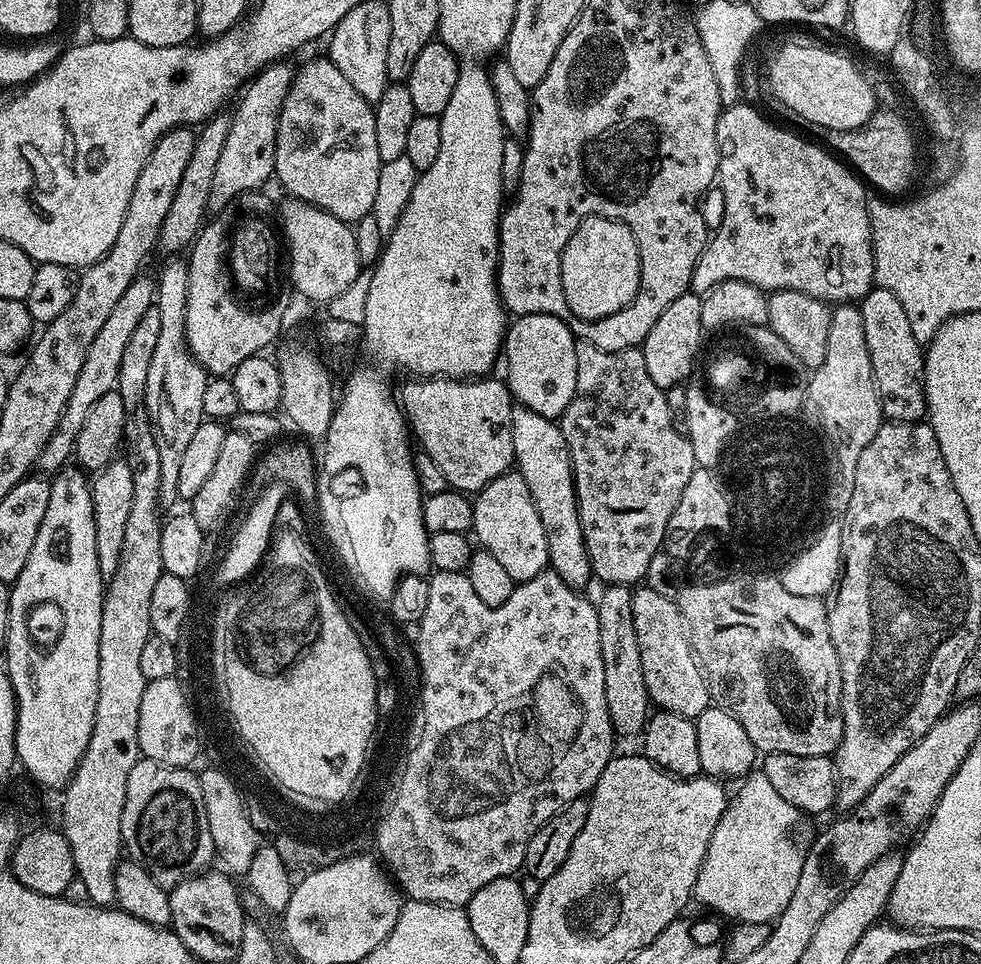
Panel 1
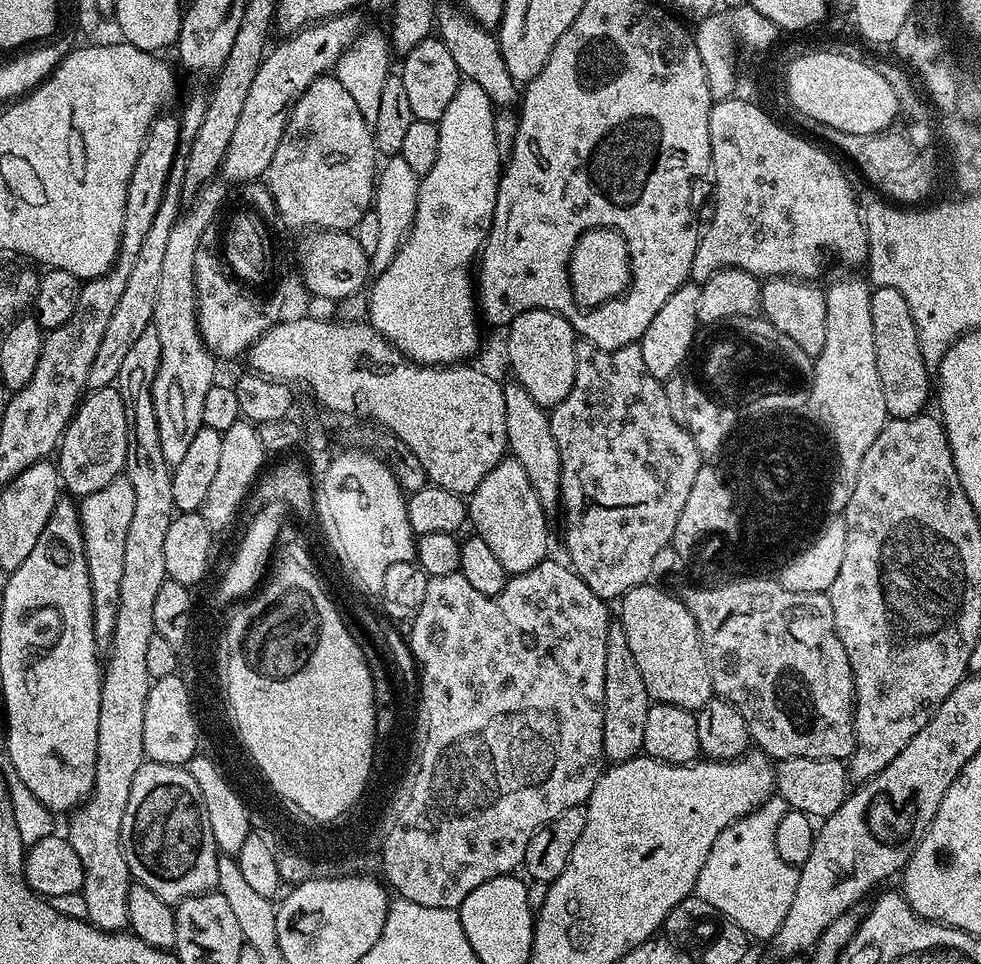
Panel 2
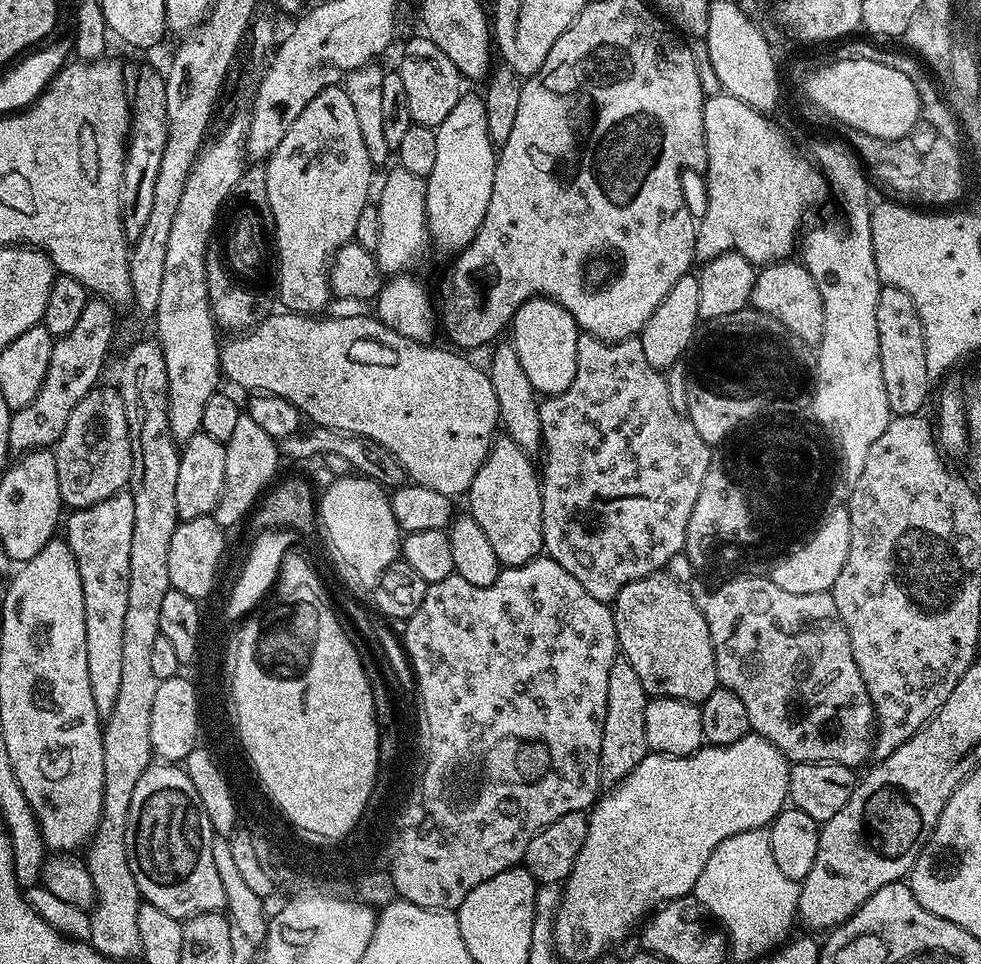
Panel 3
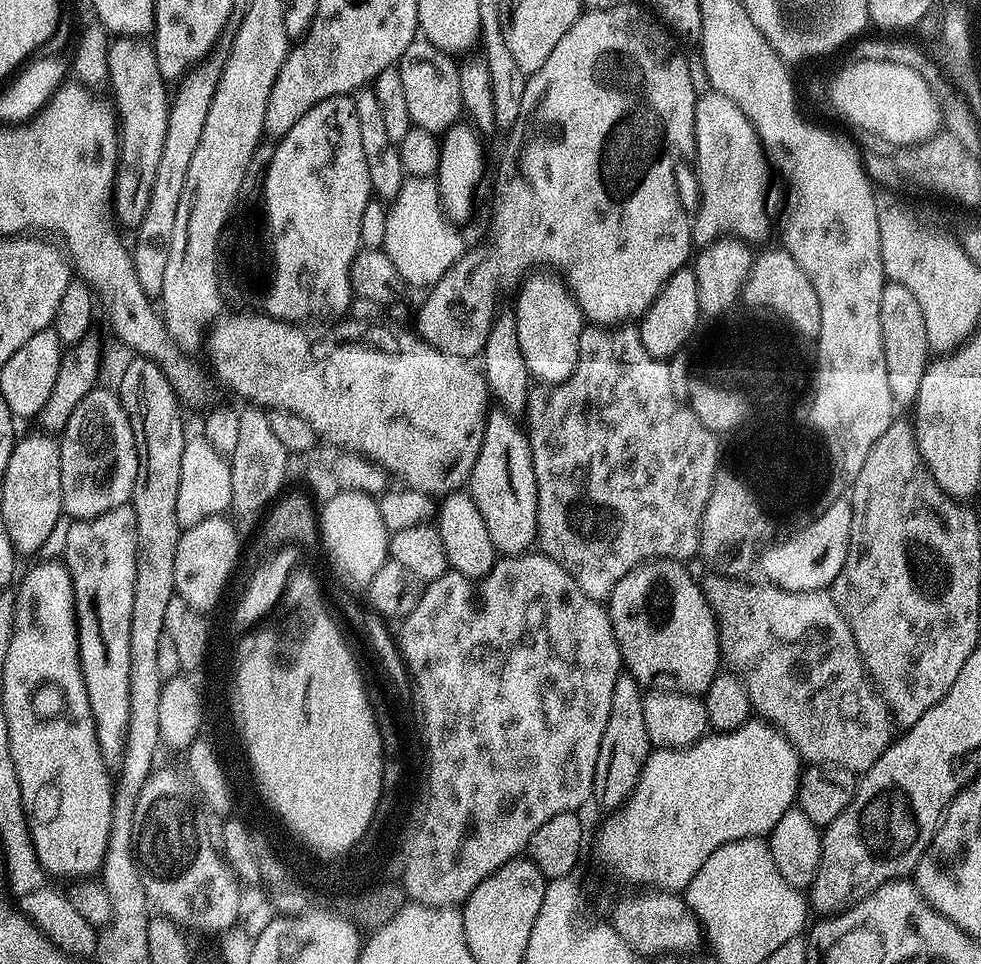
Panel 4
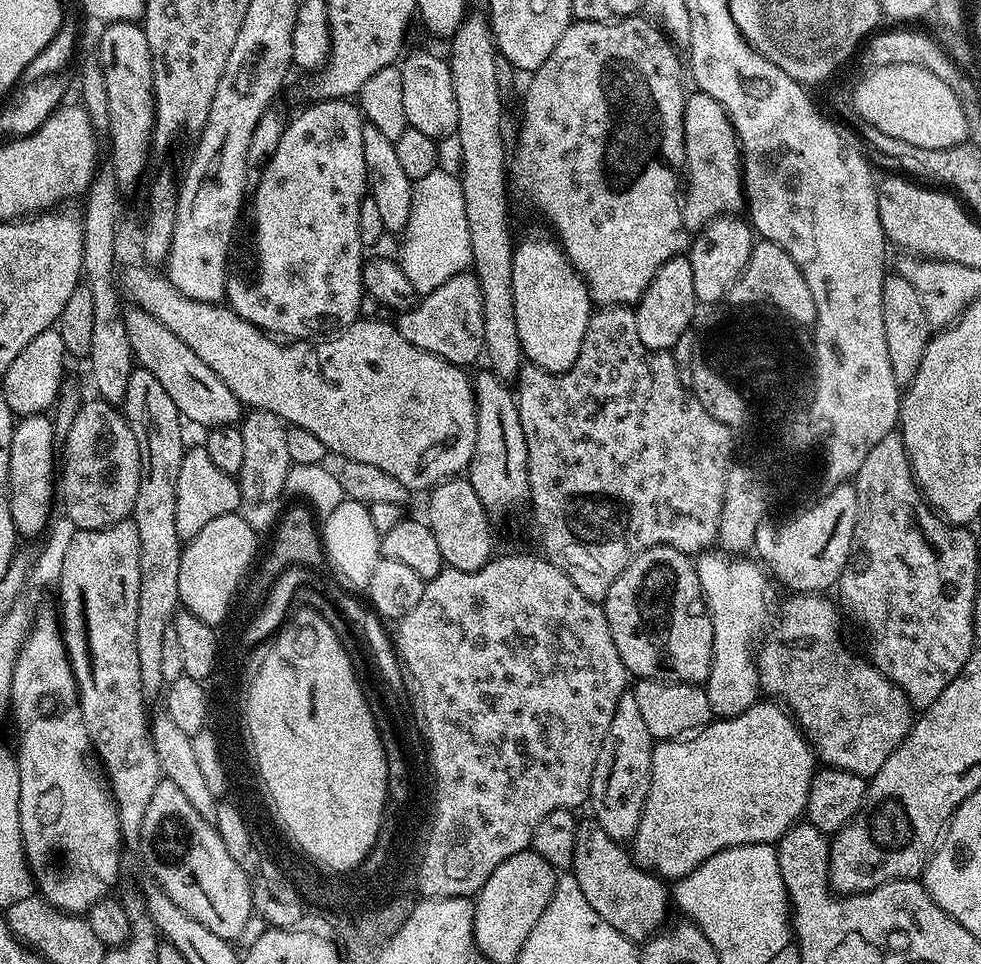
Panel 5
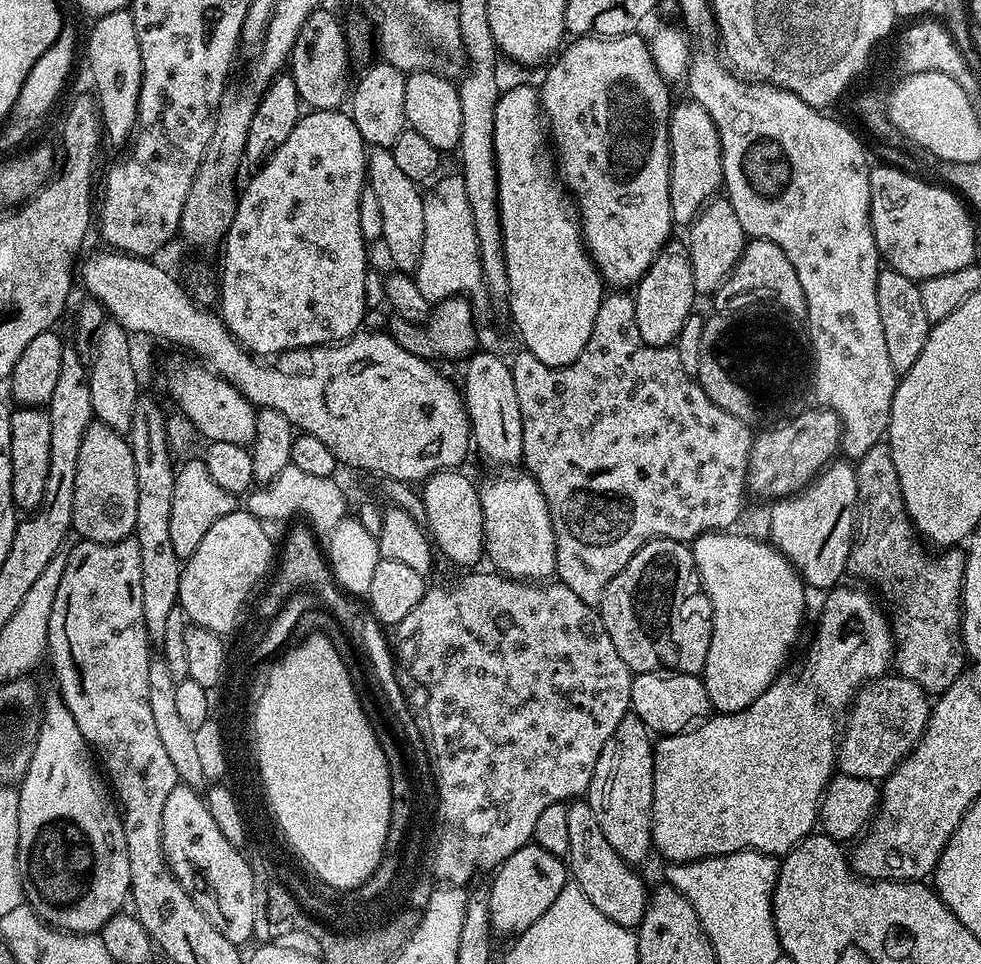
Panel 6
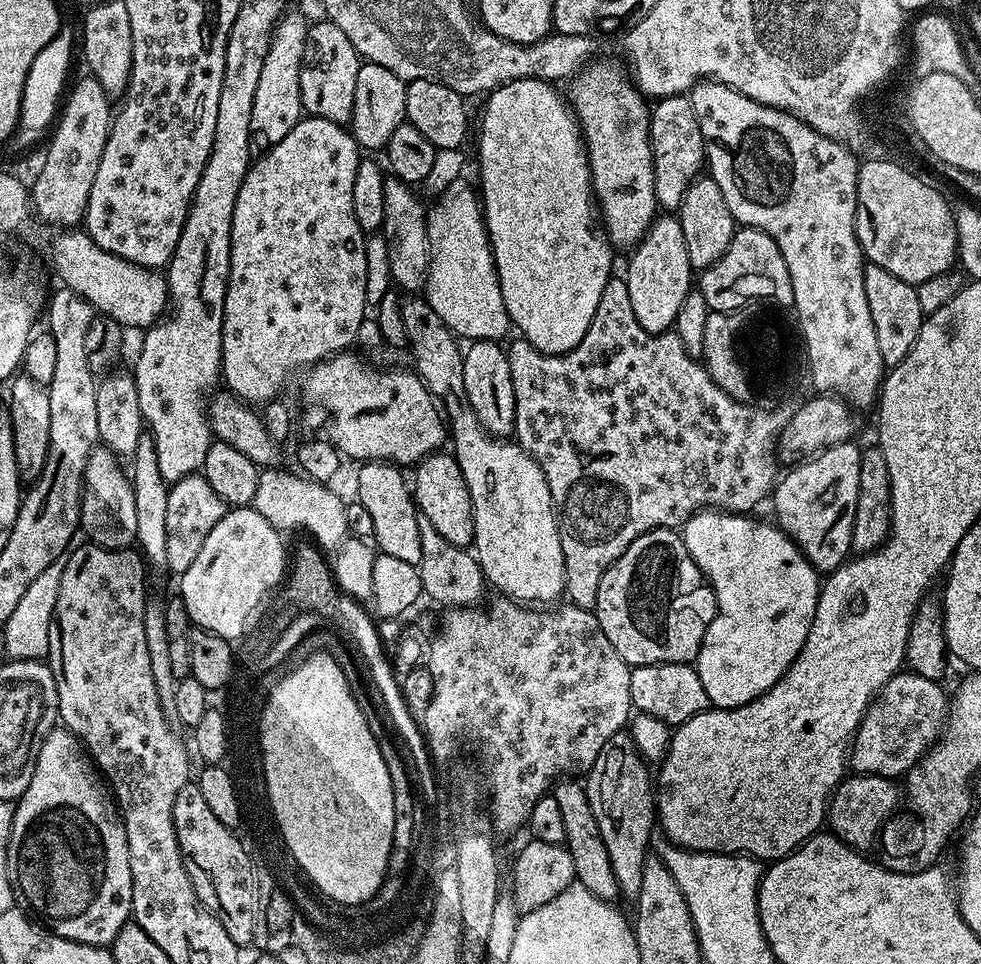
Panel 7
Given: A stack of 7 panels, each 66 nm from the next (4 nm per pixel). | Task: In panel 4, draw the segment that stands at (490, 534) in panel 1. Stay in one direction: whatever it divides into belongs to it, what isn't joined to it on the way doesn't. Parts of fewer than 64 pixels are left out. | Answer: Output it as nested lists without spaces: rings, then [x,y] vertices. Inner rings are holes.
[[[499,410],[489,411],[486,430],[482,438],[482,450],[478,450],[478,458],[474,462],[472,475],[468,477],[467,491],[471,492],[482,519],[486,522],[486,531],[490,533],[490,542],[494,542],[497,553],[501,557],[523,556],[528,548],[537,543],[536,523],[538,522],[538,490],[534,478],[534,462],[532,451],[528,445],[525,429],[518,425],[517,417],[509,416]]]

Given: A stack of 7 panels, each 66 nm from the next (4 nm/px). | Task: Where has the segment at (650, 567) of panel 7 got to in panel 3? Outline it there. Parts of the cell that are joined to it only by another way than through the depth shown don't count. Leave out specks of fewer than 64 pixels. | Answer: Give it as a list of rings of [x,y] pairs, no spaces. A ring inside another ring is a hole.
[[[664,570],[651,572],[646,578],[630,582],[616,595],[612,608],[616,642],[623,659],[634,666],[649,697],[665,696],[703,705],[704,700],[710,698],[710,694],[714,694],[718,686],[710,630],[706,626],[702,610],[696,605],[696,596],[688,593],[674,577],[667,576],[666,573]]]

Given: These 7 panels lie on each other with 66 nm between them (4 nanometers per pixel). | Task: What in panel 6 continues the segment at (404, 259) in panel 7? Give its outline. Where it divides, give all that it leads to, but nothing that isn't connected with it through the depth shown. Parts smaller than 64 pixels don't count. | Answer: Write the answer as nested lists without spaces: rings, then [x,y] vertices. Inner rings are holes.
[[[373,147],[366,156],[366,184],[374,190],[382,210],[382,244],[388,247],[392,268],[415,273],[422,254],[424,237],[424,198],[421,185],[406,178],[406,173],[398,170],[391,151]]]

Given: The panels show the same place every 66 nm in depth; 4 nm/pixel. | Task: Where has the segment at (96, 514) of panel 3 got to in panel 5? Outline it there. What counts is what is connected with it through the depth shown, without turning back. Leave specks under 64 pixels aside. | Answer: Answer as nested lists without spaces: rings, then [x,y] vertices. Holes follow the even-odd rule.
[[[127,518],[116,525],[106,526],[104,529],[82,529],[74,534],[70,546],[66,549],[66,558],[62,558],[62,574],[58,581],[60,588],[60,608],[58,607],[58,619],[64,634],[64,645],[70,658],[72,673],[76,679],[76,688],[80,692],[80,709],[82,710],[82,722],[86,722],[86,734],[88,743],[98,755],[104,759],[103,771],[108,777],[108,783],[112,786],[112,794],[116,797],[116,808],[120,812],[120,834],[125,845],[139,845],[140,831],[146,818],[146,806],[150,806],[150,798],[154,798],[154,790],[160,785],[162,771],[160,759],[155,752],[150,735],[150,709],[148,710],[146,697],[142,690],[142,670],[138,670],[138,586],[140,585],[140,547],[138,546],[138,526]]]

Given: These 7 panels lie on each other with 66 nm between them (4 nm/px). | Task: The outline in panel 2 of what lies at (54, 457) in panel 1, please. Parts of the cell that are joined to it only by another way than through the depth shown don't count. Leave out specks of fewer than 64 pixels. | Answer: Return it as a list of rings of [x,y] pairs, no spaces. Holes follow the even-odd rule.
[[[177,156],[174,166],[170,170],[170,178],[166,182],[166,190],[162,194],[162,202],[158,205],[158,214],[154,216],[154,223],[138,250],[138,258],[134,258],[134,267],[130,270],[130,278],[126,278],[126,290],[122,290],[122,298],[118,298],[118,306],[114,306],[114,314],[110,323],[106,325],[106,334],[98,346],[98,354],[94,356],[94,363],[90,366],[88,388],[97,389],[115,385],[118,370],[122,370],[122,362],[126,359],[130,346],[142,335],[142,330],[152,327],[154,302],[158,302],[158,285],[162,275],[166,245],[170,238],[170,230],[174,230],[182,215],[182,180],[186,171],[186,156]]]

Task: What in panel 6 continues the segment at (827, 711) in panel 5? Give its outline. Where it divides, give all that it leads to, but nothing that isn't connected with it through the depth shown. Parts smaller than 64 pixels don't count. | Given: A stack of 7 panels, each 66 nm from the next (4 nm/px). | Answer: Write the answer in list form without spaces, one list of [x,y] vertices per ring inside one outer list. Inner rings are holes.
[[[885,674],[879,680],[871,681],[857,691],[851,705],[852,717],[848,720],[848,733],[838,740],[838,768],[845,776],[882,782],[898,765],[916,749],[916,743],[928,725],[930,696],[914,682],[899,674]]]

